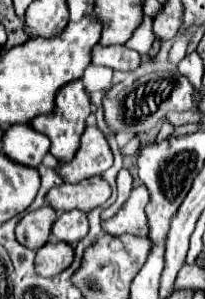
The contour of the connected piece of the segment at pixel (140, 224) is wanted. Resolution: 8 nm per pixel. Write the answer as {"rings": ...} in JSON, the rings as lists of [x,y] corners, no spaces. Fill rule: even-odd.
{"rings":[[[144,185],[134,187],[128,201],[120,207],[120,211],[102,221],[102,229],[114,237],[124,235],[124,233],[132,233],[138,237],[146,237],[148,235],[148,223],[146,223],[146,213],[144,207],[148,203],[148,189]]]}

